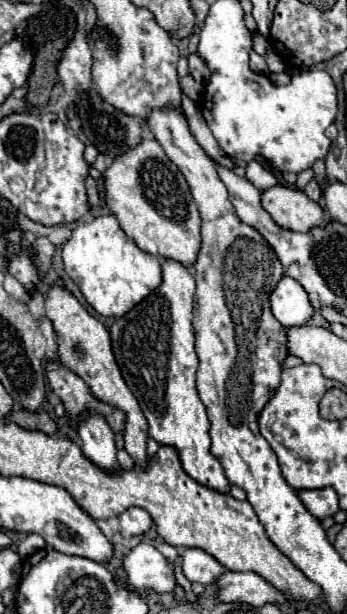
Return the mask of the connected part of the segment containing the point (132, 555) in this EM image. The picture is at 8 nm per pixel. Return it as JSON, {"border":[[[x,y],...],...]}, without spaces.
{"border":[[[149,543],[135,545],[123,557],[123,569],[127,573],[127,583],[139,593],[167,593],[177,585],[173,569]]]}

